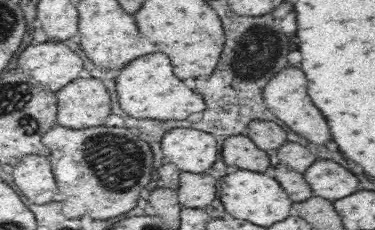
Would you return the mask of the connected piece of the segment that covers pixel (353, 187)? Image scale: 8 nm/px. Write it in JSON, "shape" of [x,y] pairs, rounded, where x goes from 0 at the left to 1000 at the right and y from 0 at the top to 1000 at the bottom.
{"shape":[[[885,696],[837,704],[811,748],[811,774],[832,809],[837,843],[869,870],[907,870],[928,843],[955,835],[955,774]]]}

